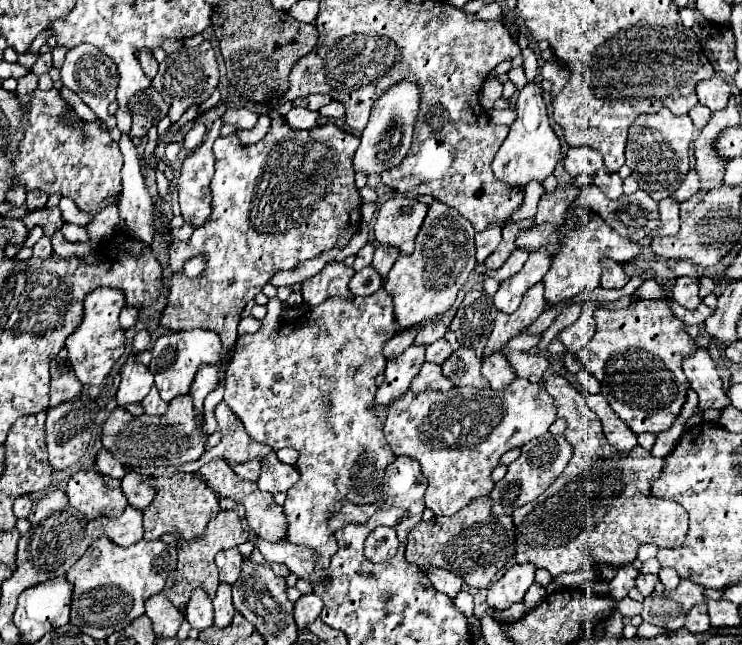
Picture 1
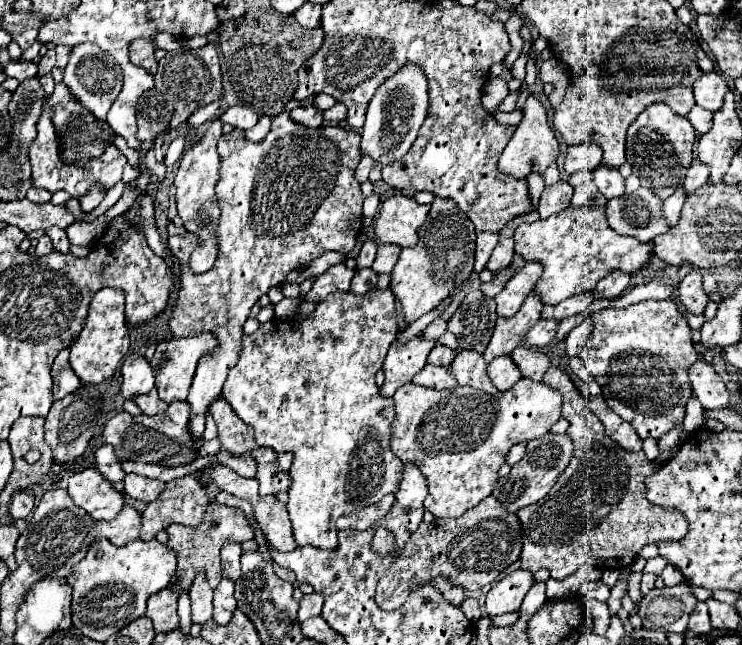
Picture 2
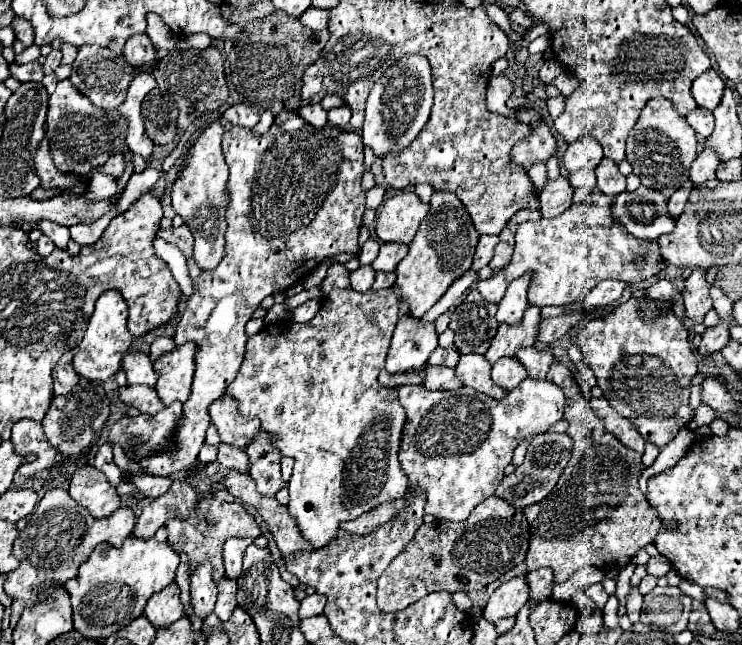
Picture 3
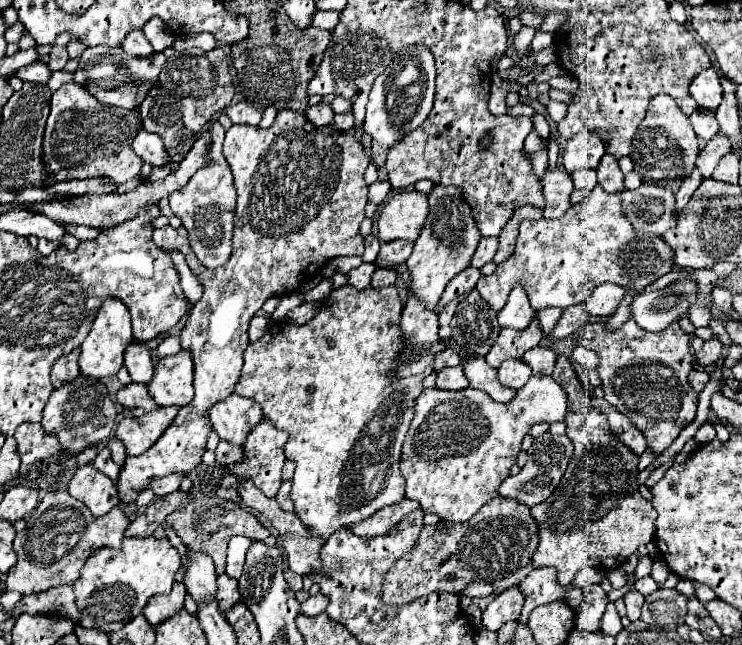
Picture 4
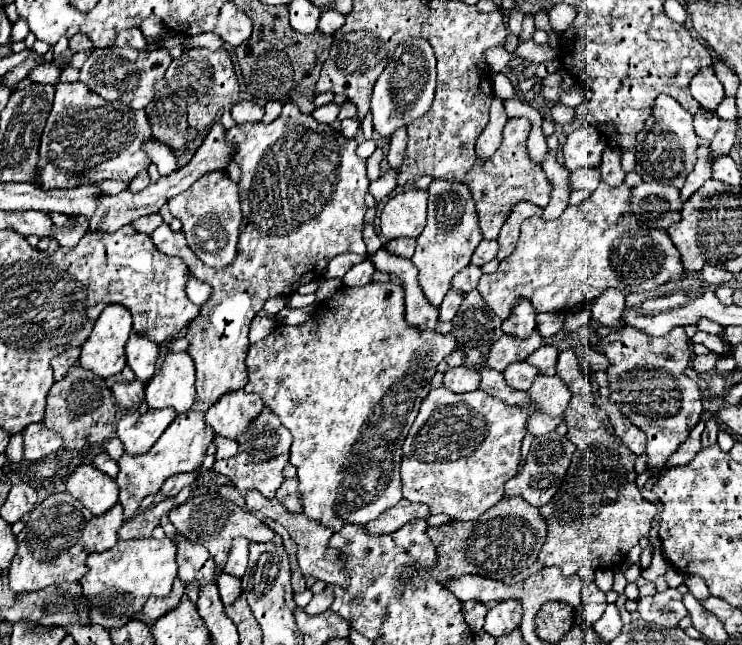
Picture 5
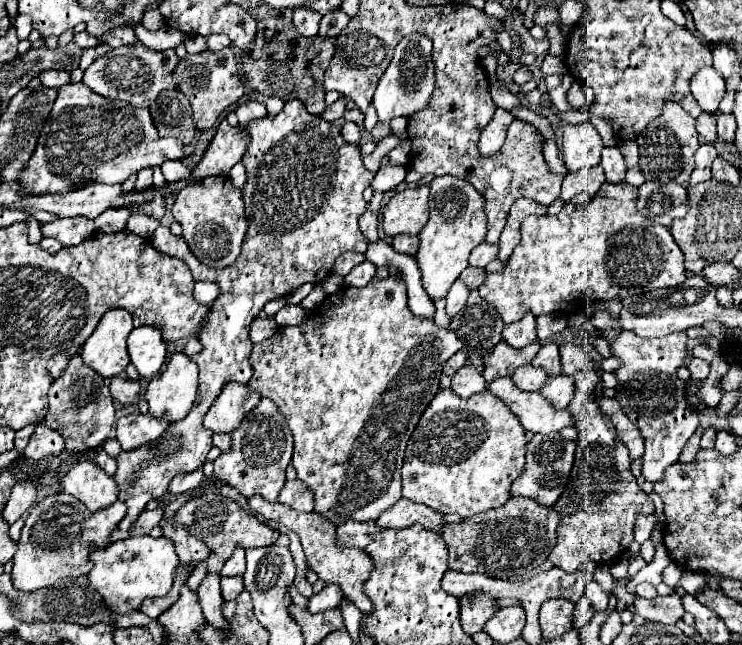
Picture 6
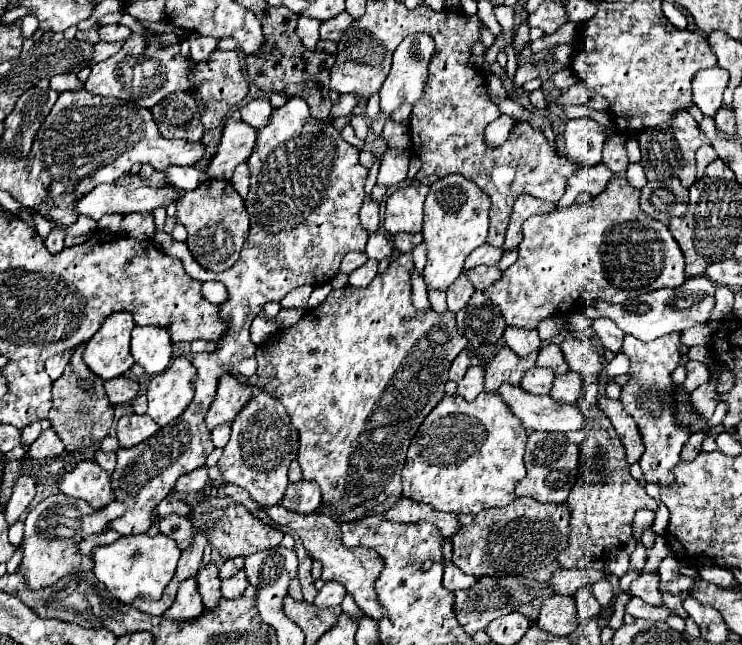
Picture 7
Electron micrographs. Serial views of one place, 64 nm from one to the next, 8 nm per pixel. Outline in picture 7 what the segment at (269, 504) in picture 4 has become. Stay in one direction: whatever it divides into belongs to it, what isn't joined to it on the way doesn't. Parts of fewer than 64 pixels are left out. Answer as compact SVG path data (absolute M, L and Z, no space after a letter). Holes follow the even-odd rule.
M272 506L272 508L264 508L264 512L282 526L288 526L290 530L294 530L300 540L304 542L304 548L308 550L308 554L314 560L322 562L322 578L324 580L338 580L346 586L348 594L354 596L358 608L370 616L380 620L384 616L384 608L378 604L378 596L376 596L376 588L374 582L378 580L376 576L380 576L382 568L384 568L384 560L370 548L358 546L358 548L348 548L342 544L342 532L340 532L340 524L336 520L332 520L330 516L314 516L314 514L298 514L298 512L290 512L284 506Z

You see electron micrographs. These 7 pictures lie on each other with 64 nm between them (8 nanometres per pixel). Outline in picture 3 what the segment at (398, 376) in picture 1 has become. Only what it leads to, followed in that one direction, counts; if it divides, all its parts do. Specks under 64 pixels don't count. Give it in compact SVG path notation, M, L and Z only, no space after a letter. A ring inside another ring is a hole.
M404 314L392 336L392 346L386 360L388 372L418 370L426 364L432 350L438 346L438 334L434 322L422 322L412 314Z

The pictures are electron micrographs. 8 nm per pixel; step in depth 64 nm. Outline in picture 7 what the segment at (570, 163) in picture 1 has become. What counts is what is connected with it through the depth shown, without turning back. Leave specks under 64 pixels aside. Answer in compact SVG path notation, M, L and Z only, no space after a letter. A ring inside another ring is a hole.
M570 120L564 128L564 142L564 152L576 166L584 168L602 162L602 146L606 142L606 134L594 120Z

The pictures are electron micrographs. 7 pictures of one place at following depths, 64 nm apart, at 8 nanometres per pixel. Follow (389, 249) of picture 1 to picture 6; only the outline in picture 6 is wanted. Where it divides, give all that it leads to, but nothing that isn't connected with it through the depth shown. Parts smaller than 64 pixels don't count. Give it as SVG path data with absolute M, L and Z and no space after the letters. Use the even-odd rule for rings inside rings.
M400 234L400 236L392 238L392 248L394 248L396 252L410 254L410 256L416 254L418 244L420 244L420 238L418 238L418 236L404 236L404 234Z

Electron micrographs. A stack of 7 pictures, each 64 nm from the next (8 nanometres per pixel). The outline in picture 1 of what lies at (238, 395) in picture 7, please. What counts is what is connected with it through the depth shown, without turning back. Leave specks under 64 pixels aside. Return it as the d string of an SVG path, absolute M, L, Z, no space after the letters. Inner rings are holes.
M224 402L216 406L216 420L218 420L218 430L222 434L222 440L216 448L208 450L210 458L220 456L226 462L240 464L240 462L262 458L270 452L266 444L258 444L246 434L244 424L240 424L240 418Z

